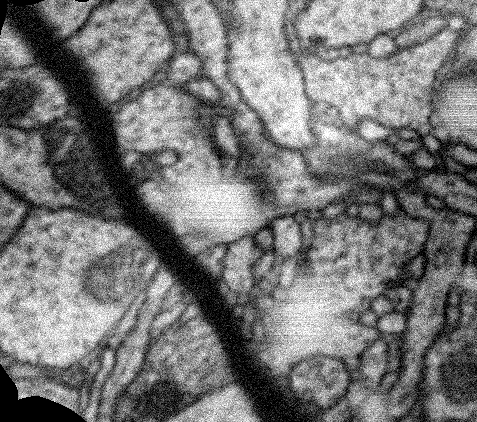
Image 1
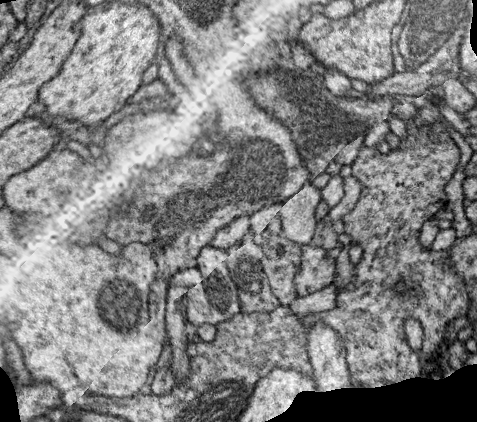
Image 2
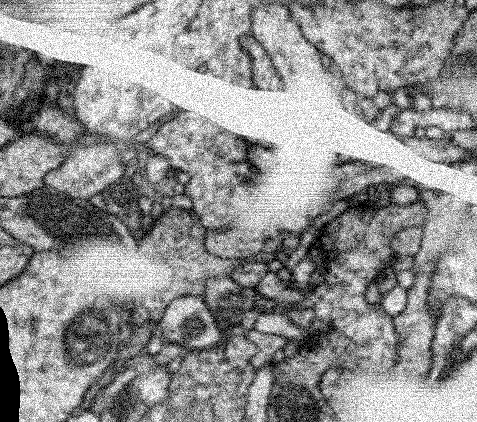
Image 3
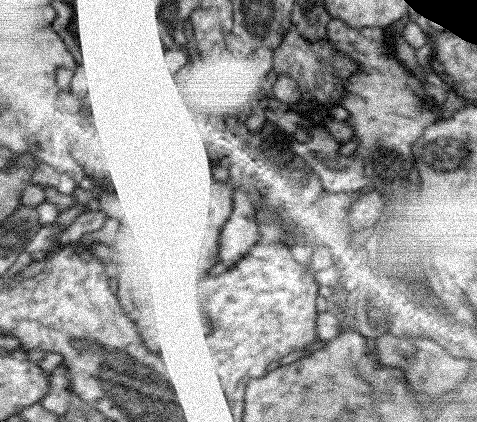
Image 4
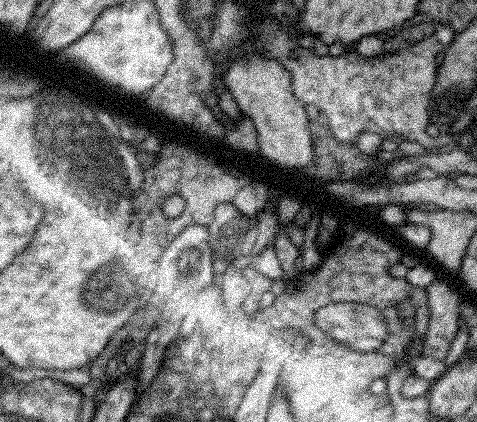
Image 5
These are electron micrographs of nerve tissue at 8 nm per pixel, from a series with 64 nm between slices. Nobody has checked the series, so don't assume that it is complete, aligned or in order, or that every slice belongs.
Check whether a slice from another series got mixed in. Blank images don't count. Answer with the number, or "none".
none

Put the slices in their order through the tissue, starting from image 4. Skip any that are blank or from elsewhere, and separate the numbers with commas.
4, 3, 5, 1, 2

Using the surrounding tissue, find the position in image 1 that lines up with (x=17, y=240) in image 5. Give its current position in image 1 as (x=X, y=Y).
(x=11, y=230)

